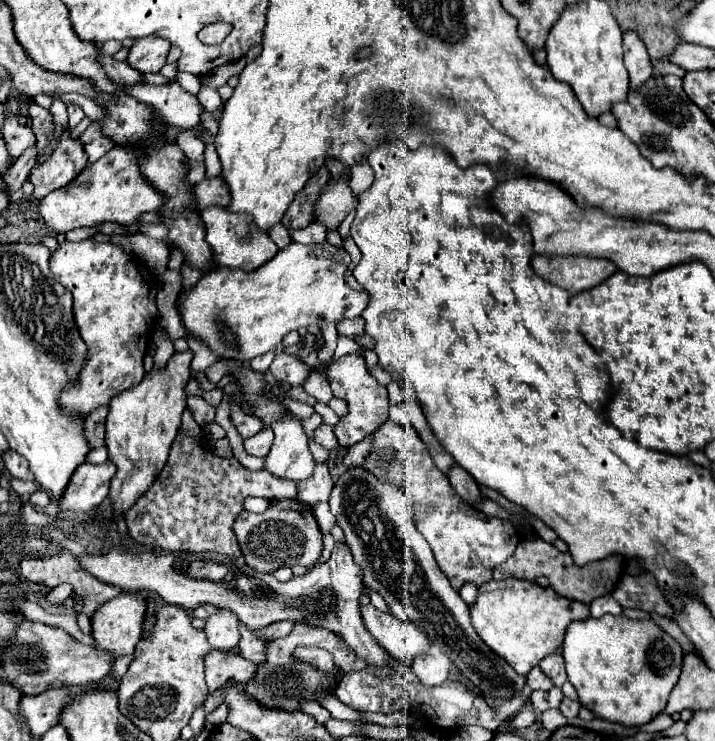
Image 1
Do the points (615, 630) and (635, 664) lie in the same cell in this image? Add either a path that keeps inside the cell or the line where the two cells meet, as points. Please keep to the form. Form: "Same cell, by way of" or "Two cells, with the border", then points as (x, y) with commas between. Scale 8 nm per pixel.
Same cell, by way of (622, 640), (638, 650)

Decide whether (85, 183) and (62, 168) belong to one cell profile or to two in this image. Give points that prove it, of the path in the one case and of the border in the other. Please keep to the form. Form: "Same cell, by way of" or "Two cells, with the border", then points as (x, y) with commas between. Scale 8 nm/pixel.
Two cells, with the border (37, 202), (42, 201), (50, 192), (59, 190), (60, 188), (66, 187), (68, 184), (71, 184), (87, 168), (87, 165), (89, 163)

